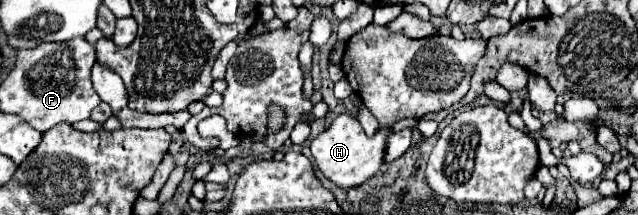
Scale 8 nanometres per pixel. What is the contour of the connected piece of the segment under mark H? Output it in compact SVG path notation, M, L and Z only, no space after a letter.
M339 114L329 124L329 128L325 128L319 136L311 140L311 154L315 158L317 168L325 174L325 178L333 180L341 188L351 188L351 186L363 184L381 168L385 160L385 150L387 150L387 138L391 134L393 134L393 128L381 126L377 134L369 138L355 116Z

